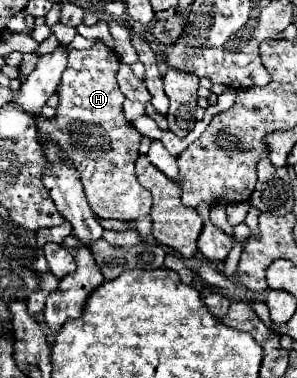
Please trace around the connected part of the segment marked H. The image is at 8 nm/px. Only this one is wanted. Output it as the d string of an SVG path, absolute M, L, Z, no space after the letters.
M101 41L87 51L71 49L67 69L57 87L57 119L37 119L37 129L41 135L57 141L73 167L85 175L81 183L87 203L97 217L133 221L151 211L151 193L141 187L135 177L135 159L139 157L141 135L121 111L125 95L117 87L117 67L117 53Z

